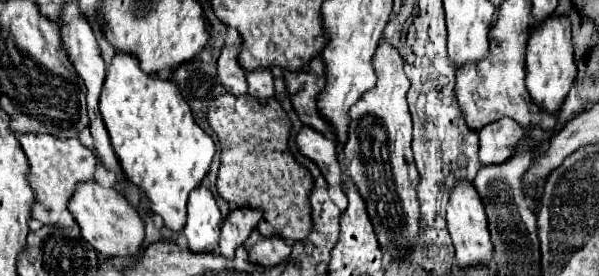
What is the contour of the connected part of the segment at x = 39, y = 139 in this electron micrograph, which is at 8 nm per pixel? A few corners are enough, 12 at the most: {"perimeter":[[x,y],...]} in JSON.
{"perimeter":[[23,133],[31,217],[71,227],[67,199],[93,179],[95,155],[77,139]]}

